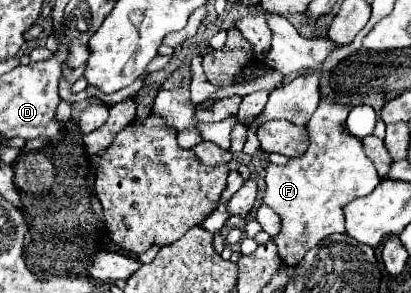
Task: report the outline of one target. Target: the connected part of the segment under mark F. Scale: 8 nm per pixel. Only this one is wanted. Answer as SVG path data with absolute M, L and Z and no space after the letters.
M321 97L319 109L307 123L311 145L287 165L269 165L265 175L265 195L263 203L269 205L281 217L281 233L273 239L279 257L287 265L297 265L303 255L313 249L321 239L333 233L345 233L343 207L357 197L369 195L379 183L379 175L363 151L357 137L343 133L343 123L347 119L349 107L331 103Z

